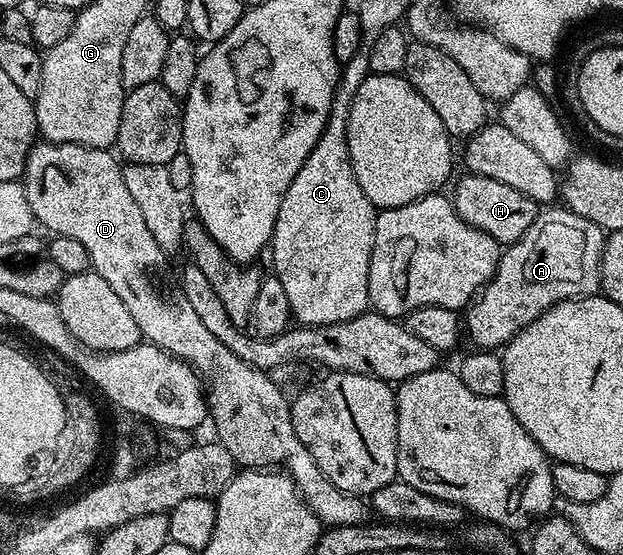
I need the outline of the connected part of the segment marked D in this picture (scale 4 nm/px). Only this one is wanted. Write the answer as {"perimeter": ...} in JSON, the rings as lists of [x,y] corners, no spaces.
{"perimeter":[[[46,140],[33,145],[22,178],[33,218],[39,224],[41,221],[49,229],[49,234],[78,239],[78,243],[86,247],[86,252],[90,254],[91,272],[102,275],[102,279],[106,279],[106,283],[110,283],[110,288],[118,294],[118,299],[126,303],[134,323],[138,323],[141,338],[147,344],[157,345],[158,348],[172,353],[179,361],[188,362],[196,370],[196,376],[205,382],[213,381],[213,385],[208,385],[206,389],[210,425],[212,421],[213,427],[216,428],[215,440],[219,441],[222,447],[226,447],[226,451],[230,451],[237,466],[244,469],[279,467],[292,478],[301,499],[308,504],[310,511],[314,511],[321,526],[365,524],[365,502],[363,505],[360,502],[363,500],[355,493],[347,493],[334,487],[334,483],[330,483],[330,479],[322,475],[322,467],[314,463],[314,455],[306,451],[302,439],[298,439],[294,431],[289,398],[284,398],[283,391],[268,378],[271,376],[265,370],[256,369],[250,363],[238,359],[238,355],[234,355],[230,347],[226,347],[211,332],[206,331],[205,324],[198,319],[197,312],[190,307],[190,303],[183,299],[171,301],[156,286],[156,277],[152,272],[162,256],[161,247],[154,235],[150,235],[150,227],[146,227],[146,218],[126,187],[121,162],[115,156],[112,158],[112,155],[107,149],[95,149],[85,145],[56,145],[53,141]]]}

